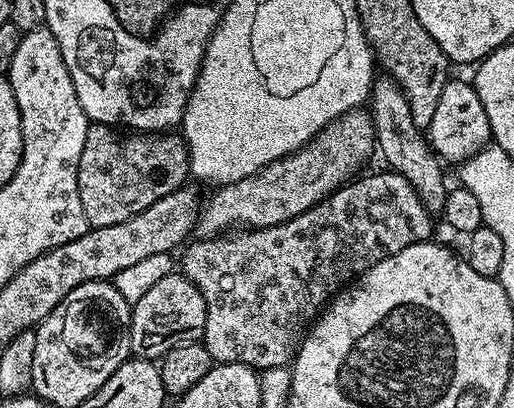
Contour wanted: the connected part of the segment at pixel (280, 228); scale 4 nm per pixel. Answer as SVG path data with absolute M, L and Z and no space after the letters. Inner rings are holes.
M392 169L377 171L374 175L368 173L354 178L352 181L333 192L328 199L322 203L317 203L311 209L299 213L299 217L291 217L291 221L283 221L279 225L270 227L255 227L252 229L241 229L236 233L226 233L217 236L216 239L206 239L204 241L190 242L184 248L185 256L179 259L179 267L185 276L192 281L203 293L203 301L207 305L207 321L205 322L204 345L207 353L213 358L214 364L218 363L242 363L254 369L264 369L267 367L283 367L292 364L293 356L297 354L298 347L301 346L301 340L305 338L311 324L316 320L319 312L328 304L329 300L342 290L346 285L353 282L357 276L363 274L371 265L399 253L416 243L423 243L434 238L433 219L434 216L419 201L419 193L411 189L411 181L403 177Z

